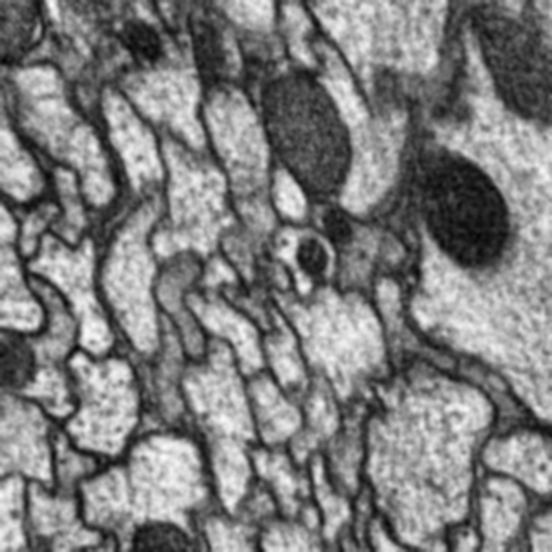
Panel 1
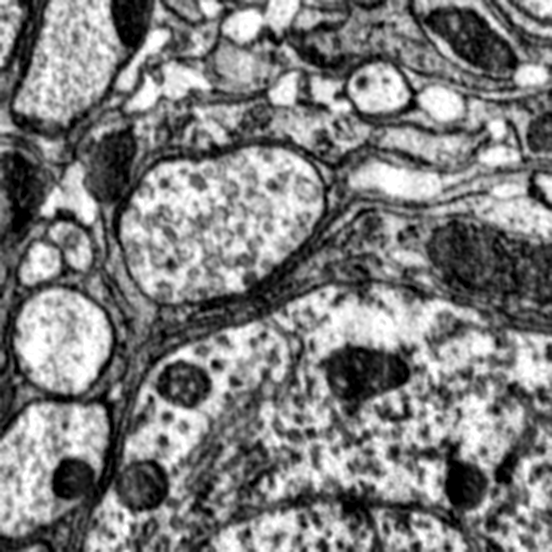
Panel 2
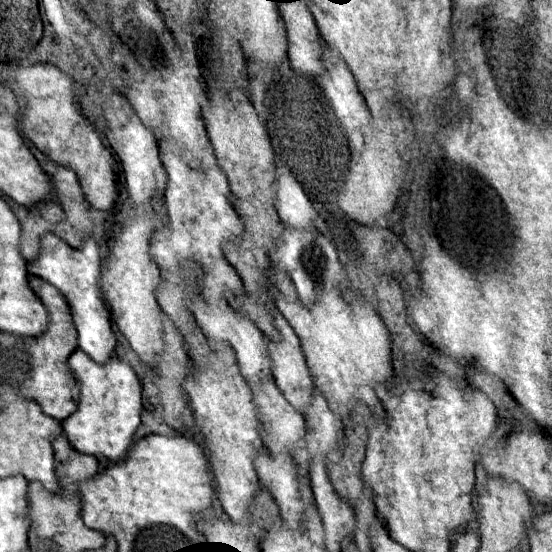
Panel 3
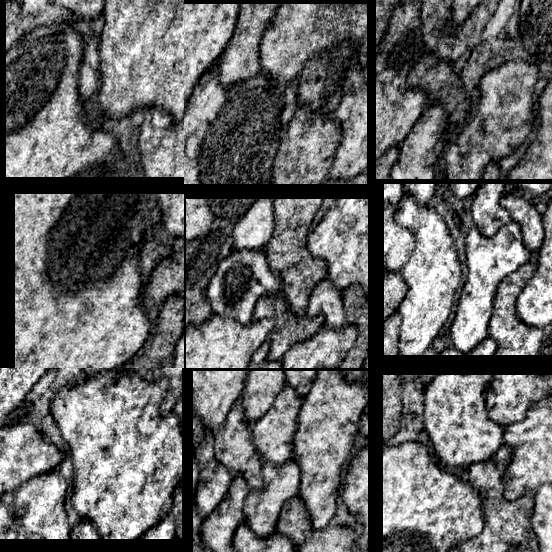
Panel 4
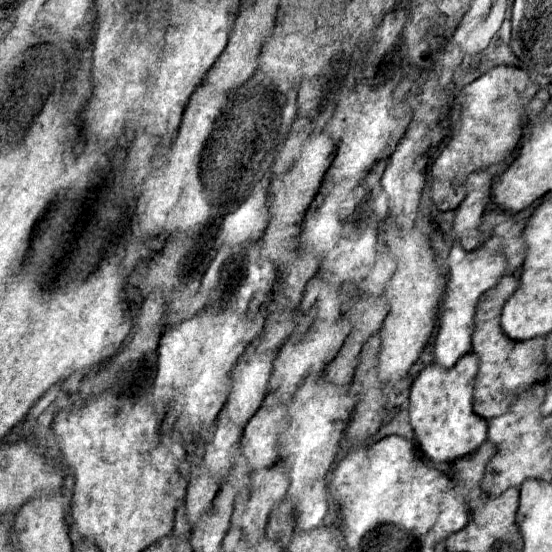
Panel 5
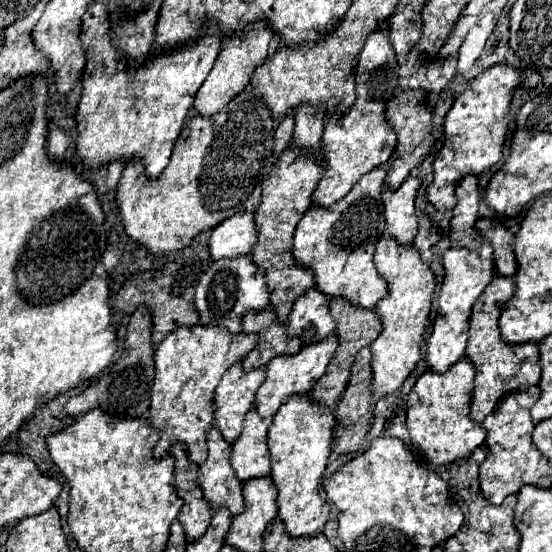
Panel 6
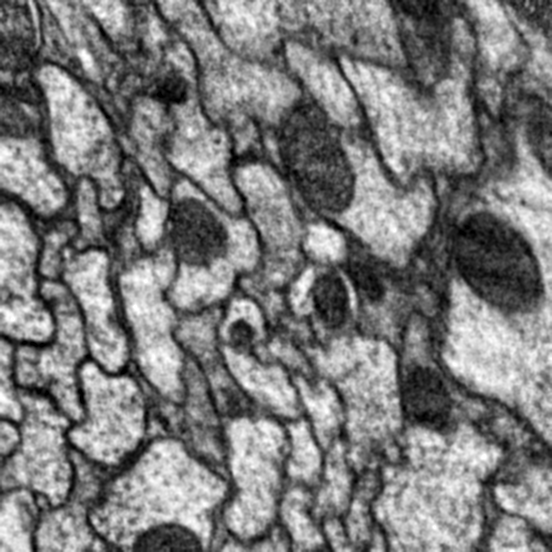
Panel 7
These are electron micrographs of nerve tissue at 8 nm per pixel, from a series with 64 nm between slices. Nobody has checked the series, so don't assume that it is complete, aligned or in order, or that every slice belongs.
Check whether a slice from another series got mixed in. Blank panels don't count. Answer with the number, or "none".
2

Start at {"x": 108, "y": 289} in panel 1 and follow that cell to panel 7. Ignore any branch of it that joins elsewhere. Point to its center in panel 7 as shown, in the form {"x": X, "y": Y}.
{"x": 143, "y": 287}

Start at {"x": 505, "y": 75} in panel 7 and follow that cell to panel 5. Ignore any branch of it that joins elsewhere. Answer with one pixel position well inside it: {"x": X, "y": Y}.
{"x": 69, "y": 12}

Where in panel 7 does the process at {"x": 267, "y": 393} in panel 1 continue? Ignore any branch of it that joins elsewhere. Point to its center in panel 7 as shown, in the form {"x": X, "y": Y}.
{"x": 307, "y": 459}

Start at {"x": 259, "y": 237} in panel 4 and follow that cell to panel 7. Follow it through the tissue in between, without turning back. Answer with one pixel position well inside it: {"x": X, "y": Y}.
{"x": 324, "y": 244}

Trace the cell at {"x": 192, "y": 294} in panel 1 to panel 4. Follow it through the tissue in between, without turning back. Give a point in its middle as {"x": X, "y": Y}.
{"x": 327, "y": 348}

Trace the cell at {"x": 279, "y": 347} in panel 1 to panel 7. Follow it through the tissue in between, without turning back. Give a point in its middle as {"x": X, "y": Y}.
{"x": 325, "y": 409}

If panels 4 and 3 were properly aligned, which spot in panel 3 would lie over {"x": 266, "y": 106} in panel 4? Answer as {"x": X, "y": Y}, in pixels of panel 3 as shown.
{"x": 283, "y": 103}

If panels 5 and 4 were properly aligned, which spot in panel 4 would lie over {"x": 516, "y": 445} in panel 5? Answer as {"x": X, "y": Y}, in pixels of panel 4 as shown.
{"x": 531, "y": 452}

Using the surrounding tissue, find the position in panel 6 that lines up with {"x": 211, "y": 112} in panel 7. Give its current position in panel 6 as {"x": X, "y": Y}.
{"x": 340, "y": 112}

